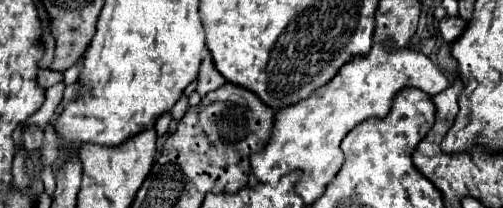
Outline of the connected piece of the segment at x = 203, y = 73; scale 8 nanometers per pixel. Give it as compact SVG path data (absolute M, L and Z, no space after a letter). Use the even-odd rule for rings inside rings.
M206 56L206 58L202 60L202 66L200 66L198 90L196 90L196 92L198 92L200 96L206 96L208 92L220 88L224 82L226 82L226 80L222 78L222 74L220 74L220 72L214 68L214 64L212 64L212 58Z

